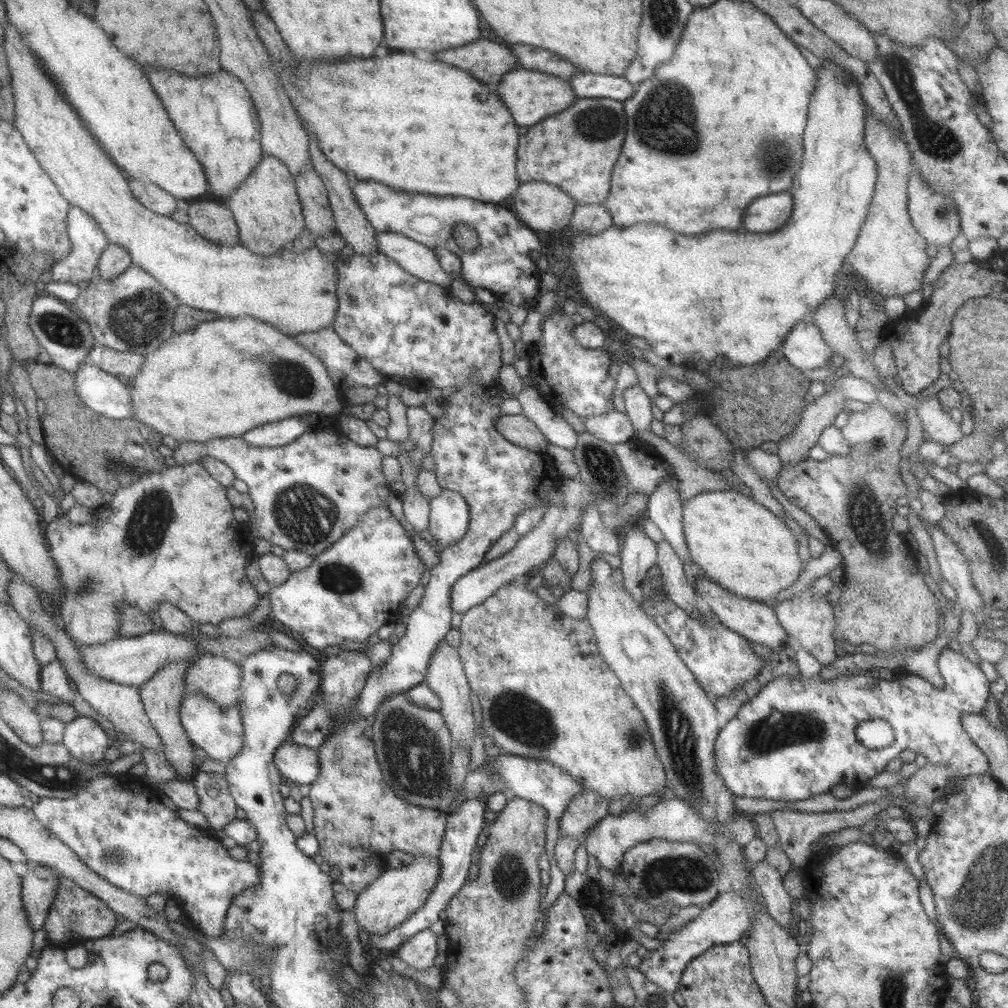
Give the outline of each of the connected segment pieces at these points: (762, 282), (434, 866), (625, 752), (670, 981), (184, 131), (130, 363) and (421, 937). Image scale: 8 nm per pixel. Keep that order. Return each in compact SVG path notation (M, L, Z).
M822 60L822 62L822 68L816 70L817 85L814 96L811 96L810 99L808 120L804 131L803 163L794 177L792 189L790 190L793 198L793 209L786 224L770 234L748 231L741 234L736 232L732 234L732 232L724 232L724 230L714 230L710 234L688 236L688 238L682 236L682 234L674 234L674 232L662 228L660 224L648 222L638 223L628 228L611 226L604 232L592 235L567 229L566 234L572 234L576 238L576 240L572 240L572 245L566 252L571 254L570 259L574 263L573 266L576 270L576 276L578 276L581 294L585 298L585 304L596 308L596 312L600 313L600 316L615 323L617 328L623 330L626 337L638 336L648 340L657 356L666 358L674 365L682 365L690 361L694 364L698 359L717 367L755 365L757 362L767 359L771 352L781 348L785 336L797 322L811 320L816 307L822 304L827 296L836 294L835 274L842 268L846 255L853 250L853 246L857 241L857 236L861 226L864 224L875 194L878 174L876 161L872 158L865 145L865 114L868 106L863 100L856 79L839 64L834 64L829 60Z
M418 854L414 857L415 861L408 866L400 869L386 868L364 892L357 894L354 916L360 928L369 935L386 935L388 931L412 917L424 907L426 899L431 896L434 886L438 884L441 871L439 856Z
M522 576L503 584L483 604L470 608L462 615L461 626L459 627L461 641L457 651L463 662L469 686L481 702L483 727L486 729L487 735L502 751L516 756L550 761L566 771L572 780L578 782L578 784L583 784L583 788L599 792L608 800L612 797L629 794L632 796L633 804L636 805L638 801L635 798L637 797L656 792L661 795L666 791L665 786L668 782L665 768L656 752L657 748L650 734L651 730L648 728L646 720L644 720L644 715L639 711L639 708L636 708L631 696L622 689L620 680L604 660L589 620L586 618L575 619L560 612L558 605L544 601L536 592L528 588L526 582L526 576Z
M734 890L722 892L712 903L702 908L698 917L683 926L678 933L668 936L666 941L662 941L661 948L648 950L649 955L641 960L639 971L659 987L674 993L679 990L683 970L690 964L690 960L698 958L714 946L739 941L746 932L752 929L752 922L750 922L752 915L754 915L752 898Z
M144 69L150 82L166 104L170 120L186 146L200 161L209 189L214 196L229 198L252 174L263 157L260 119L248 89L228 71L209 76L186 76L173 70Z
M95 344L89 350L87 360L104 372L132 380L141 369L144 357L135 352L122 352Z
M430 929L410 936L397 950L397 958L416 970L428 969L438 956L438 936Z

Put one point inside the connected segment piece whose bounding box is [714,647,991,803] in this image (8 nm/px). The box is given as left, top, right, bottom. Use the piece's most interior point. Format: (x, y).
(796, 738)

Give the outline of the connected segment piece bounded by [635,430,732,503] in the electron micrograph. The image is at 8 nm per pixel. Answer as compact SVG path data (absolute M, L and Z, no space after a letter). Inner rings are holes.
M651 430L635 433L635 436L654 447L658 454L663 455L668 462L672 462L674 474L677 478L676 482L678 482L675 488L679 492L682 503L700 493L718 489L732 489L732 485L720 472L706 470L706 468L698 466L696 462L690 462L688 455L682 453L678 447L674 447L668 440L653 434Z

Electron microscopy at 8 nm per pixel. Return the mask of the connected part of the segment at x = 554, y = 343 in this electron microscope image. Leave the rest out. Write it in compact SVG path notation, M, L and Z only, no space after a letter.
M562 306L544 317L541 323L544 346L527 346L532 386L540 391L540 395L558 415L562 415L565 410L571 410L582 418L612 412L616 382L609 373L611 352L605 347L593 349L576 342L573 335L576 325L572 317L564 313Z

